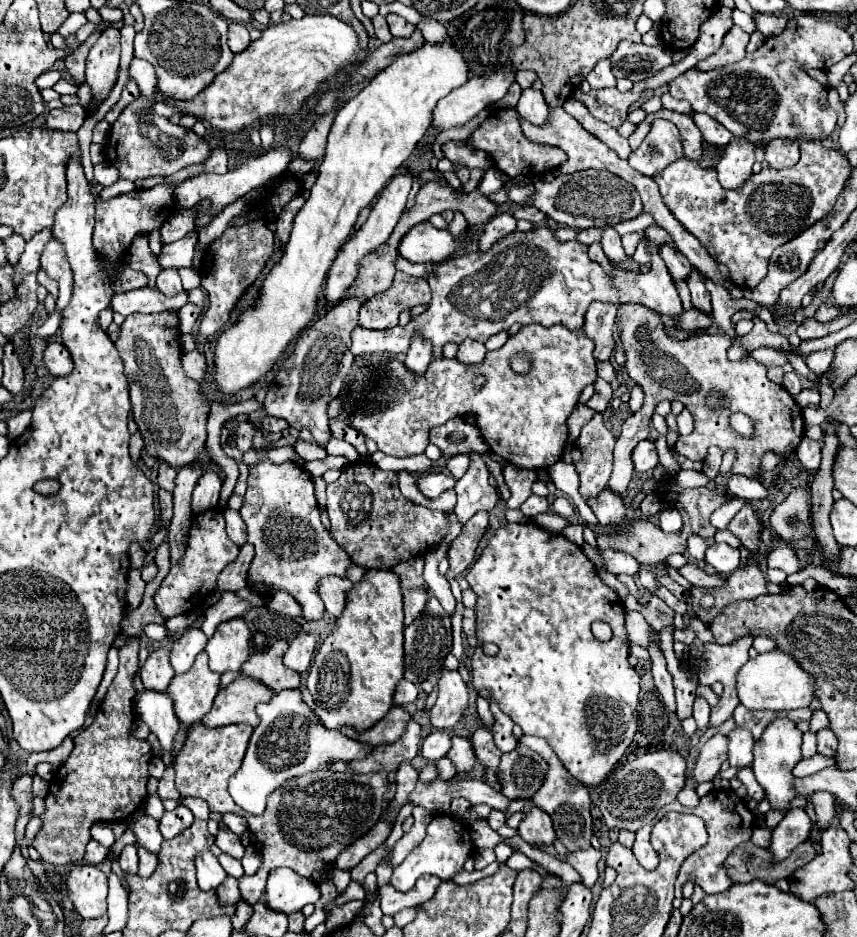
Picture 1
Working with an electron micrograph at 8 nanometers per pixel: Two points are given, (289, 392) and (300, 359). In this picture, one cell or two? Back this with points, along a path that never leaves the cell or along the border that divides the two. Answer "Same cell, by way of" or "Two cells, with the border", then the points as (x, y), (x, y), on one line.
Same cell, by way of (295, 376)

